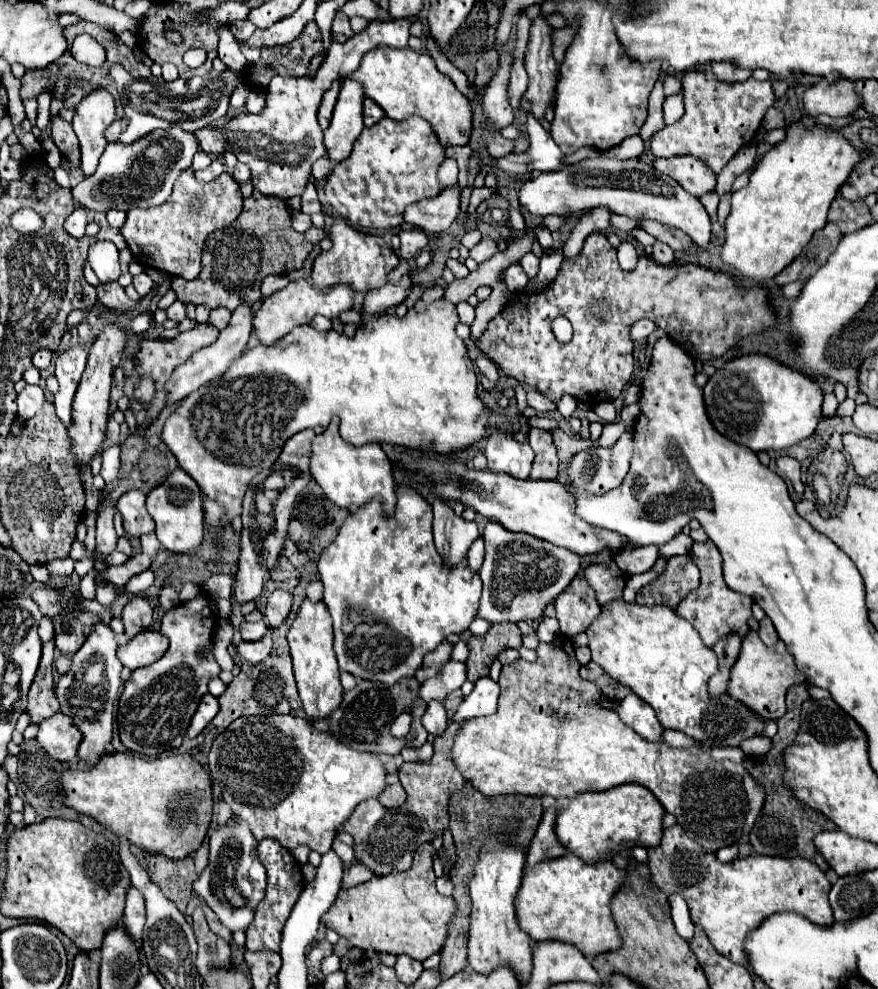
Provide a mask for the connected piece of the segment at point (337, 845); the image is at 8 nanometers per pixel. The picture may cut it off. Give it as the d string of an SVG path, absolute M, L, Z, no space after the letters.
M335 839L332 844L332 849L339 855L341 861L345 866L351 865L353 863L353 849L349 845L345 845L339 839Z

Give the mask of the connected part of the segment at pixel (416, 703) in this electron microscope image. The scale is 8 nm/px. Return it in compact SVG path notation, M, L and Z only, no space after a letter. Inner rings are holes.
M403 677L395 685L381 685L373 681L359 681L355 689L345 691L343 703L339 709L331 713L331 733L345 743L347 747L363 753L387 753L397 755L403 747L421 747L427 741L427 733L421 725L421 715L425 713L425 705L417 699L419 681L415 677ZM405 707L411 707L413 711L413 725L411 733L405 739L395 739L389 733L389 725L393 719L405 711Z

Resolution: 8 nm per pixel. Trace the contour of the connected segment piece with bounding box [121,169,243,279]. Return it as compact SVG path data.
M192 169L182 171L177 178L169 199L159 207L131 209L121 227L131 253L143 267L163 271L173 277L195 279L201 271L201 253L207 237L213 231L225 229L241 213L243 197L237 181L223 173L211 183L199 183Z

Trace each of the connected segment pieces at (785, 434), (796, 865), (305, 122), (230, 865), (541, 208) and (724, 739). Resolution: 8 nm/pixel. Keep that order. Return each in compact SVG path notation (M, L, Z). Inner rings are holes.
M759 353L735 357L717 369L703 387L703 395L707 415L715 429L755 453L787 449L801 439L811 437L823 417L823 391L819 383L789 365Z
M673 825L671 829L665 829L661 845L649 847L647 853L649 853L647 865L649 865L649 871L651 871L651 885L659 887L667 897L671 897L675 893L683 895L687 905L689 905L691 921L703 927L709 941L713 943L713 947L721 955L725 955L731 961L737 961L739 965L749 967L749 959L743 953L743 941L745 941L747 933L757 929L767 915L781 913L781 911L795 911L795 913L807 917L811 923L817 923L817 925L833 925L833 921L835 921L833 919L833 909L831 909L829 899L827 899L831 883L825 877L825 873L815 863L811 863L807 859L749 855L749 857L743 857L743 859L737 857L731 863L721 863L715 857L715 853L703 851L703 847L697 845L697 841L693 841L679 825Z
M405 19L395 21L371 21L367 29L353 35L345 43L337 43L331 37L331 47L325 53L323 63L313 77L279 77L275 75L265 89L265 109L257 115L239 113L231 121L219 127L203 127L195 131L199 149L211 155L223 155L225 151L233 153L237 161L249 165L253 187L265 195L279 197L287 201L289 197L301 195L305 191L307 179L311 175L311 165L325 157L323 129L317 123L317 109L321 105L323 93L331 87L333 81L349 77L361 63L361 57L379 47L387 45L393 49L405 49L409 39L411 23Z
M233 813L233 817L225 825L217 825L217 829L209 837L209 865L201 873L201 877L193 883L193 891L205 899L205 903L215 911L219 921L229 931L245 931L253 921L255 909L259 901L265 897L267 873L263 863L257 857L257 839L249 831L247 823Z
M587 159L575 165L565 165L553 173L541 173L535 179L523 183L517 193L519 205L531 215L569 215L595 207L607 207L617 215L631 219L651 219L669 227L677 227L687 233L699 247L709 245L711 219L697 197L681 189L677 181L665 177L641 159L617 161L617 159Z
M623 599L611 601L601 607L601 615L585 633L589 637L587 647L591 649L593 661L651 705L665 729L681 731L701 741L705 749L737 747L743 739L763 731L765 721L739 701L733 701L729 695L719 699L709 697L707 681L717 673L717 655L703 645L695 627L673 609L665 605L637 605Z

